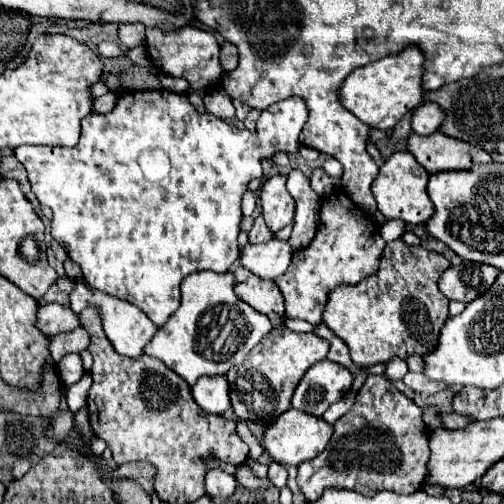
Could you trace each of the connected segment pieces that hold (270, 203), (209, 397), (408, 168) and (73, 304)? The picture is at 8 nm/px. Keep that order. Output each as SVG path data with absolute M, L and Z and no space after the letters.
M276 174L268 178L260 188L260 202L264 222L272 232L278 232L284 226L292 224L294 198L286 190L286 176Z
M202 376L192 386L192 398L196 400L202 410L210 414L224 414L230 408L228 396L228 382L224 376Z
M404 150L386 158L378 178L374 180L372 192L378 202L378 210L386 218L400 218L406 224L416 226L416 224L426 224L434 214L434 204L426 194L426 184L428 184L428 172L424 170L424 166L418 164L418 160L408 150Z
M78 280L76 282L76 288L70 292L70 308L78 314L82 308L94 306L98 309L104 332L110 336L114 334L114 342L112 346L116 348L118 354L122 356L128 356L128 358L136 358L136 356L142 356L144 352L144 346L146 342L150 342L152 334L156 334L156 326L150 322L150 318L146 318L146 314L142 314L142 310L138 310L136 306L132 306L130 302L124 302L120 298L114 298L102 290L96 290L92 288L90 284Z

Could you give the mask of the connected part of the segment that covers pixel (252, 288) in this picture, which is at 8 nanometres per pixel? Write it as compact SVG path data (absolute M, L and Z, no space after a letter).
M250 276L244 282L236 282L234 292L256 312L268 316L274 328L278 326L278 320L284 320L284 298L280 288L272 280L260 280Z

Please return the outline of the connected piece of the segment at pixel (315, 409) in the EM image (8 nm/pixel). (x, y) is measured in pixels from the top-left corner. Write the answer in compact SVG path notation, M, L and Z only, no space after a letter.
M322 360L304 374L300 384L296 386L296 392L292 396L292 406L296 410L322 416L326 408L334 402L338 402L352 386L354 376L344 366Z

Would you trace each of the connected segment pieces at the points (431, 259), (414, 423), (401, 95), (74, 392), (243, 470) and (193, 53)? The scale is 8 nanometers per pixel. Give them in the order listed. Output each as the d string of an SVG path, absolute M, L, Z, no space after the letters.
M402 240L388 242L376 274L364 278L358 286L340 286L330 294L324 310L324 324L346 342L352 362L360 368L372 364L386 364L394 356L426 356L436 350L440 330L448 320L448 298L438 290L438 278L448 266L450 262L442 254L430 252L422 246L408 246Z
M368 376L350 408L350 414L344 414L334 422L334 434L326 450L314 460L298 464L298 484L302 494L306 500L316 500L326 486L350 488L364 496L374 496L382 490L412 494L422 488L428 472L428 434L430 430L422 422L422 410L412 398L402 394L384 376Z
M408 46L398 54L360 66L358 70L350 72L350 76L346 76L346 80L342 82L338 90L340 102L370 128L386 132L394 128L404 114L412 112L422 102L422 64L424 54L418 48Z
M85 374L79 382L65 389L64 396L67 401L68 408L72 412L77 412L80 408L87 404L88 391L92 385L92 377Z
M238 466L236 480L238 480L242 486L250 488L250 490L258 490L258 488L270 484L266 478L258 478L258 476L254 476L254 474L250 472L250 468L246 468L246 466Z
M182 26L180 30L174 30L174 32L164 32L160 28L146 28L146 48L148 48L150 60L162 72L186 78L194 92L206 92L218 86L224 74L218 62L218 56L220 56L218 40L214 38L214 34L204 32L196 26Z

